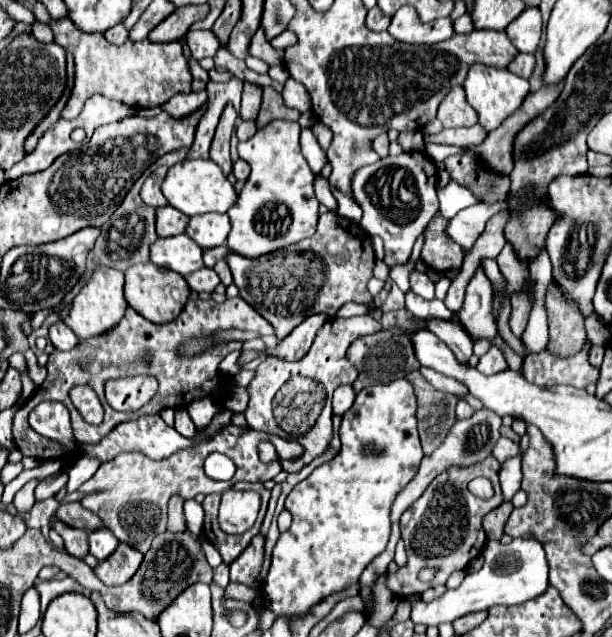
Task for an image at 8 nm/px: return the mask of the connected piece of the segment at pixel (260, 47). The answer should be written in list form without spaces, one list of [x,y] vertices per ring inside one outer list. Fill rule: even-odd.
[[[258,30],[254,34],[254,38],[250,42],[250,54],[256,56],[256,58],[260,58],[260,60],[264,60],[264,62],[268,62],[270,66],[280,64],[282,58],[284,58],[284,52],[282,50],[274,50],[270,46],[270,42],[264,38],[264,32],[262,30]]]

